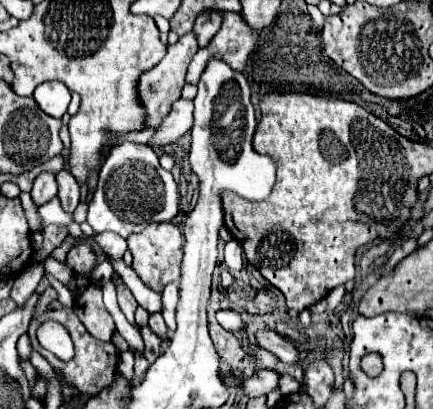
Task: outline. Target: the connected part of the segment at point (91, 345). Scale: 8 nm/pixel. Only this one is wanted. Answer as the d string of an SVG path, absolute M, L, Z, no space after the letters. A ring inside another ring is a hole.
M67 309L67 331L75 343L75 357L71 361L55 361L55 357L51 353L47 353L43 347L35 347L49 363L51 367L59 369L65 373L67 381L69 383L75 383L79 385L79 389L83 389L83 393L99 393L103 387L111 385L113 381L113 375L115 375L115 369L117 369L117 353L115 353L115 345L113 343L105 343L105 341L99 341L95 339L93 335L87 333L87 329L83 327L83 323L77 319L77 315ZM53 359L53 361L51 361Z

